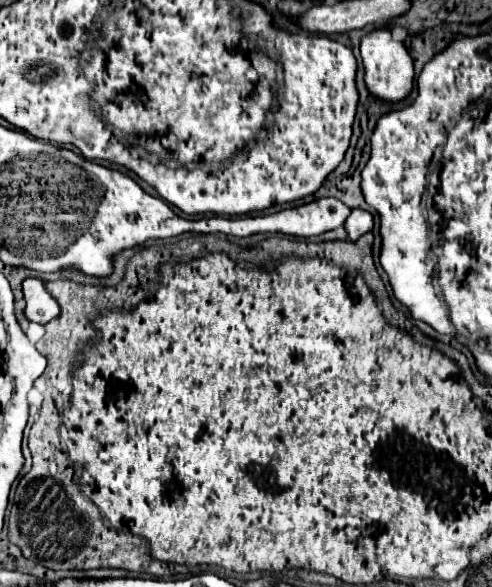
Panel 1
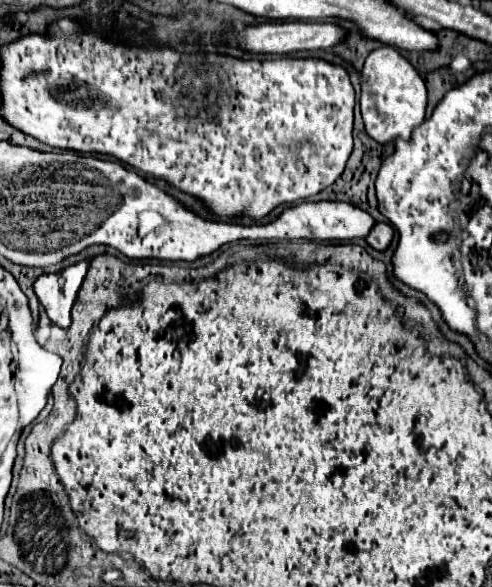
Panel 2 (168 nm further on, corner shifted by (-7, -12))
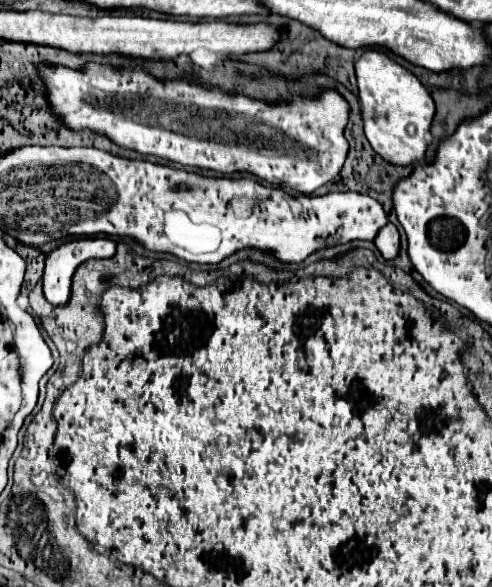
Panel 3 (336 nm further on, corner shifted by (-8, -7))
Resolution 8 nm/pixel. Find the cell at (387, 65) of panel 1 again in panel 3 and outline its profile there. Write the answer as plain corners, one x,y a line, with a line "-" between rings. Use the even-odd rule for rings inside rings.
366,49
362,53
356,63
356,79
364,133
372,149
394,165
414,165
420,161
426,153
424,135
428,133
434,117
434,101
420,79
380,49
-
408,131
414,131
414,137
410,137

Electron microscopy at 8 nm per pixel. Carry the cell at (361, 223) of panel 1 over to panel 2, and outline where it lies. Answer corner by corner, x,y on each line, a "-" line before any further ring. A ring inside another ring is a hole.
377,224
377,226
373,228
373,232
369,232
369,236
367,236
365,240
367,240
367,244
369,244
371,248
383,252
383,250
389,248
389,244
391,244
391,240
393,240
393,228
391,228
389,224

